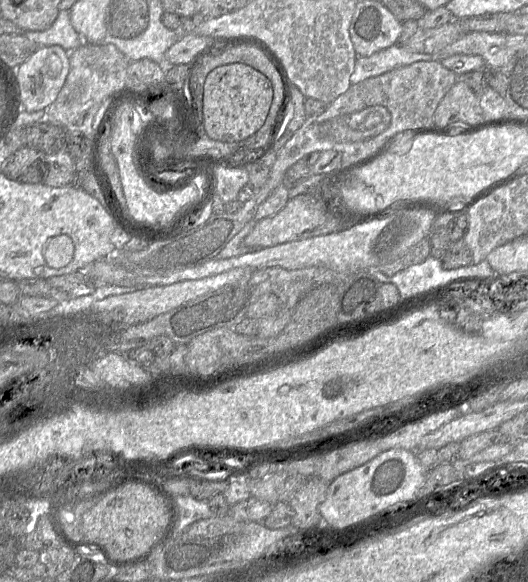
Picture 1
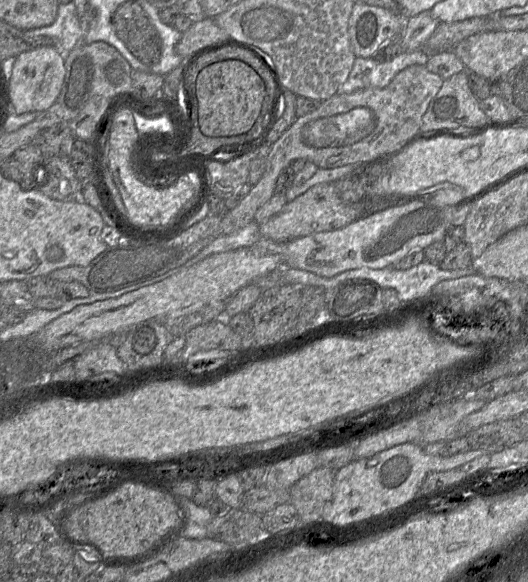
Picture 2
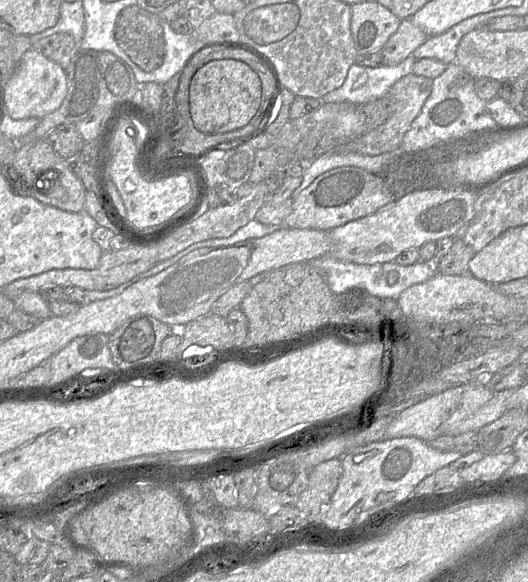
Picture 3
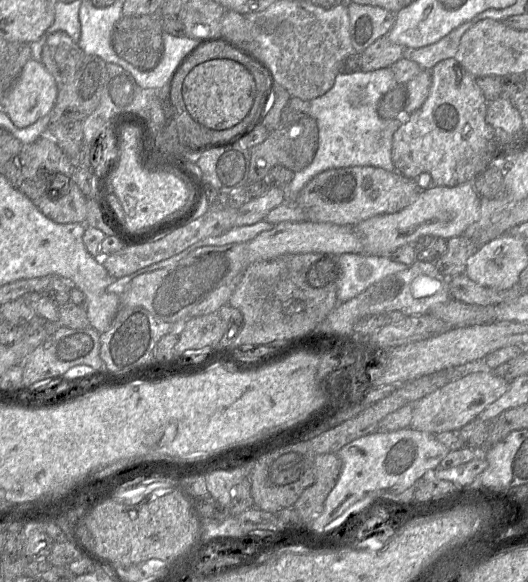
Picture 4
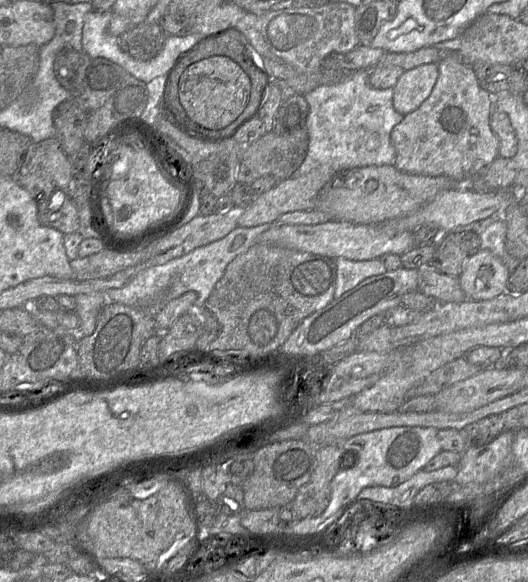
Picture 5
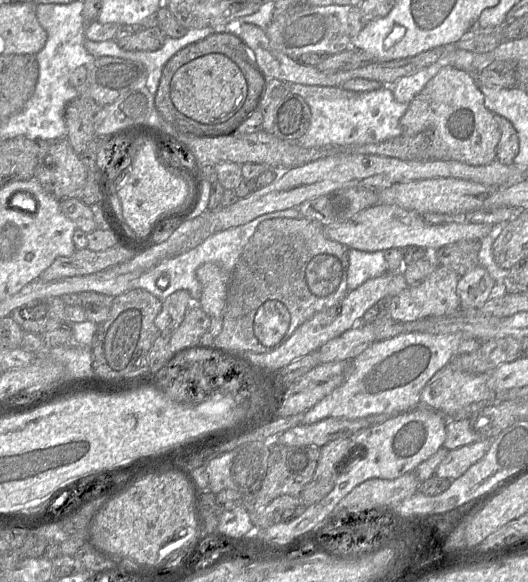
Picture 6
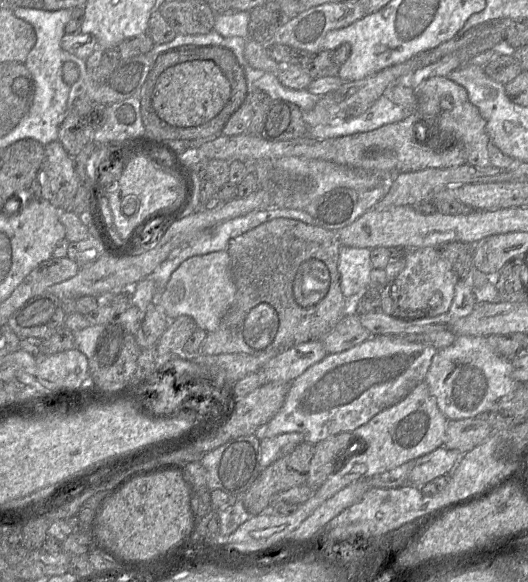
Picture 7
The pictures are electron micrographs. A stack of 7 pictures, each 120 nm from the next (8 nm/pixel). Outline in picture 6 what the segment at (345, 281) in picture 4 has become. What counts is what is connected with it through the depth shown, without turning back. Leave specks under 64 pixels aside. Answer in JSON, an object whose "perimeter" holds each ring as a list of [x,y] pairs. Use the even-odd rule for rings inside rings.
{"perimeter":[[[349,250],[348,291],[354,290],[365,281],[388,272],[383,251],[365,252]]]}

